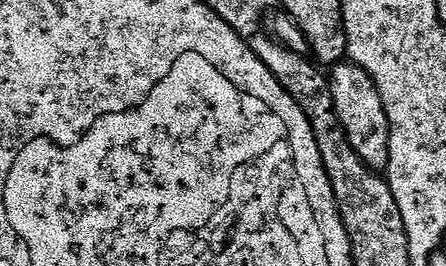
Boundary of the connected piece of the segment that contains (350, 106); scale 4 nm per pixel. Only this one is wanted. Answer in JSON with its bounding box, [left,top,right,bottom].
[330,61,390,169]

